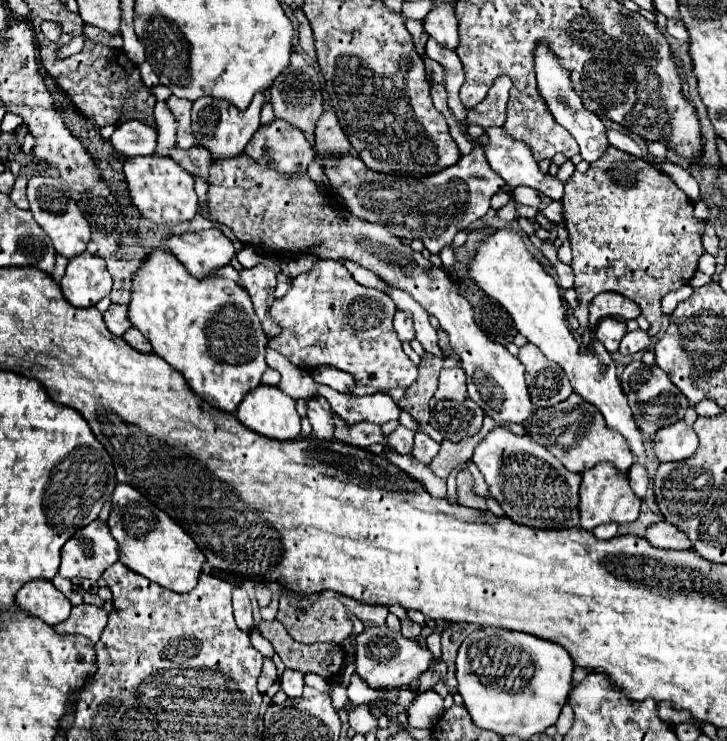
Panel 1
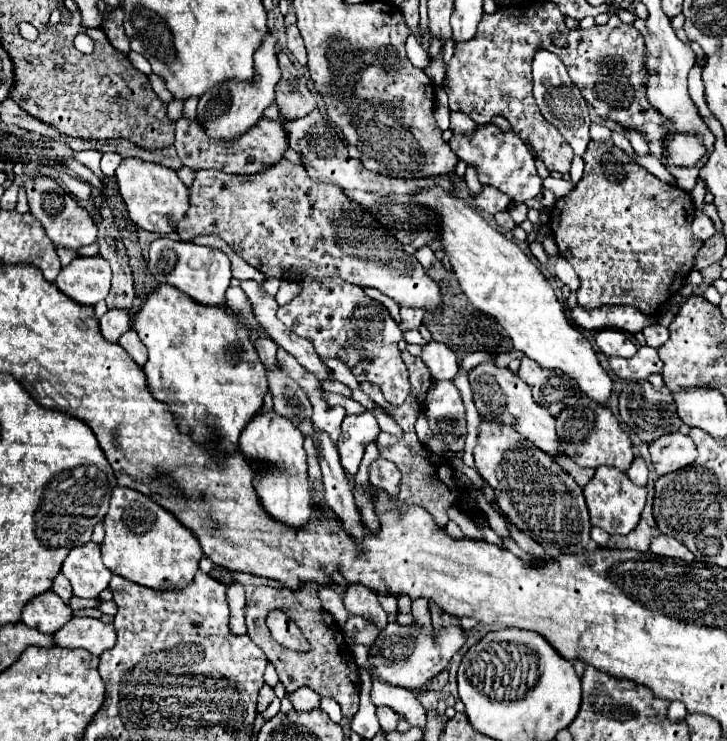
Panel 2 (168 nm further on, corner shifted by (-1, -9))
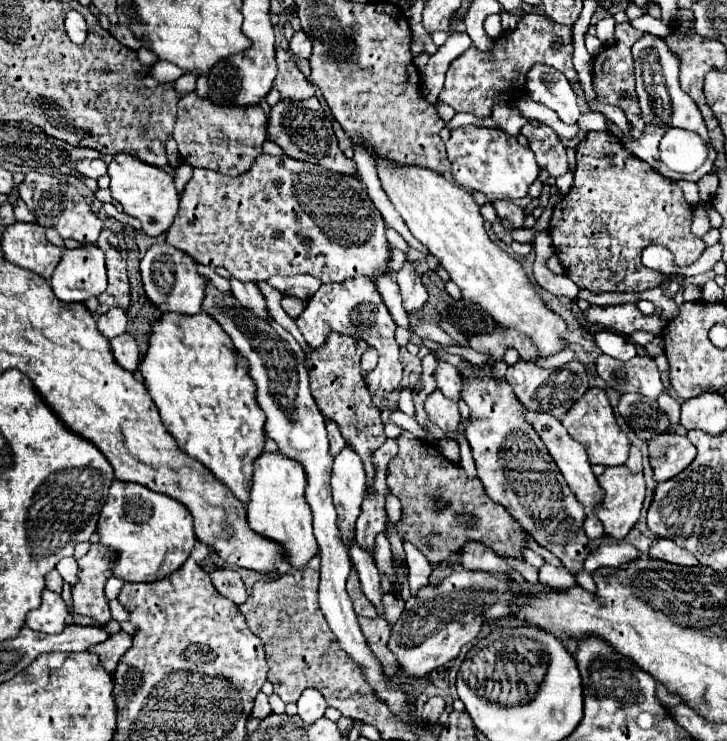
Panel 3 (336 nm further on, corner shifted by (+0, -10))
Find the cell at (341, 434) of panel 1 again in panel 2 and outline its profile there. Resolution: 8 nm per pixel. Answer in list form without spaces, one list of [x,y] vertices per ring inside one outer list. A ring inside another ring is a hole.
[[[366,381],[360,383],[360,389],[390,414],[400,427],[402,427],[404,433],[408,434],[404,435],[402,439],[398,439],[398,437],[394,437],[394,435],[388,435],[388,433],[380,433],[380,435],[376,437],[376,445],[378,445],[380,457],[394,461],[394,463],[402,469],[402,481],[400,481],[400,493],[398,493],[400,503],[414,503],[414,505],[424,507],[424,509],[434,517],[434,521],[436,521],[440,527],[446,527],[446,521],[448,521],[446,507],[448,507],[448,505],[456,505],[458,499],[460,499],[460,489],[454,485],[452,469],[450,469],[446,457],[432,453],[426,445],[422,445],[422,443],[418,441],[415,431],[415,422],[418,417],[402,417],[400,405],[393,406],[388,403],[378,385]]]

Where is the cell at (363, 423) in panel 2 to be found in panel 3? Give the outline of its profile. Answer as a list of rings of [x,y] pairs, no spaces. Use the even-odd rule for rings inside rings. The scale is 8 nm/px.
[[[345,446],[333,462],[331,490],[341,540],[349,548],[355,540],[355,522],[361,514],[361,502],[365,498],[365,470],[361,466],[361,458],[357,458],[349,446]]]

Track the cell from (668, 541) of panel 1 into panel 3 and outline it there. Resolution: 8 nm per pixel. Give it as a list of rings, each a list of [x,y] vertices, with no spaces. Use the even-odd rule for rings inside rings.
[[[657,538],[653,542],[649,556],[671,562],[671,564],[679,564],[679,566],[697,566],[699,564],[691,552],[687,552],[685,548],[679,548],[673,540],[665,540],[665,538]]]

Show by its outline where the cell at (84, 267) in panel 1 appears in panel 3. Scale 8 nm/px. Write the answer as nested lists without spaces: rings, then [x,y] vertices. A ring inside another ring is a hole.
[[[81,244],[75,250],[65,250],[51,278],[51,288],[61,302],[85,302],[87,298],[97,298],[107,288],[107,270],[103,250],[95,244]]]

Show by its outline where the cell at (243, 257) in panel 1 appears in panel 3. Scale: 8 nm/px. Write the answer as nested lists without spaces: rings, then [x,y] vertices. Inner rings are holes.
[[[229,278],[229,284],[231,284],[231,292],[233,296],[249,310],[253,310],[259,318],[267,318],[269,312],[265,308],[265,298],[261,294],[261,290],[257,288],[255,282],[239,282],[237,278]]]

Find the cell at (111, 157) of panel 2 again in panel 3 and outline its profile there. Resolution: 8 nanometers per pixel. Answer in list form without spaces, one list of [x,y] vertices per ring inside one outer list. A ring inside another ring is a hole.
[[[81,158],[77,164],[75,164],[75,170],[87,178],[99,178],[107,172],[107,164],[103,160],[87,160],[87,158]]]

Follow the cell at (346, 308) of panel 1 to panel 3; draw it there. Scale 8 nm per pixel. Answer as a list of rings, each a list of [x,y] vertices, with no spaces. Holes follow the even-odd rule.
[[[355,276],[351,280],[345,282],[337,282],[337,284],[323,284],[307,302],[307,308],[303,310],[303,314],[297,318],[297,326],[303,334],[303,338],[307,340],[307,344],[311,348],[319,348],[323,346],[325,338],[331,332],[341,332],[341,334],[349,334],[353,338],[361,338],[365,342],[369,342],[371,346],[377,348],[379,352],[379,364],[373,372],[369,372],[367,376],[367,386],[371,390],[371,394],[377,394],[381,398],[389,398],[389,394],[393,390],[397,390],[401,386],[401,378],[403,378],[403,366],[399,362],[399,346],[395,342],[395,322],[387,310],[387,306],[383,304],[377,286],[375,286],[375,278],[367,278],[367,276]]]

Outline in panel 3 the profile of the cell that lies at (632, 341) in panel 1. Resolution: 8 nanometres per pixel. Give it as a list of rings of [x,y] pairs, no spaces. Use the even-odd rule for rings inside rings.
[[[601,354],[597,358],[597,374],[607,382],[607,386],[617,390],[619,394],[637,392],[651,400],[657,400],[663,392],[659,370],[649,356],[637,356],[621,362]]]

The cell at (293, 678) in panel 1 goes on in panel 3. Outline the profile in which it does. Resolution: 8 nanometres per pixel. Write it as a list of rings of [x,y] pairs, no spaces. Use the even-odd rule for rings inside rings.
[[[309,688],[309,690],[305,690],[305,694],[301,694],[301,698],[297,700],[297,706],[299,706],[299,716],[307,724],[313,724],[315,720],[319,720],[325,714],[327,702],[319,690]]]

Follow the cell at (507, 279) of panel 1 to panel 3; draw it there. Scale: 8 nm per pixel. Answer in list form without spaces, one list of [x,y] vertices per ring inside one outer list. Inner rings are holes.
[[[377,156],[375,162],[381,188],[389,202],[403,216],[411,234],[439,258],[451,280],[461,288],[463,298],[487,310],[497,324],[529,334],[543,356],[561,352],[561,336],[567,330],[565,322],[543,304],[523,266],[489,240],[483,228],[479,204],[473,200],[471,192],[455,186],[447,176],[423,166],[403,166],[381,156]]]

